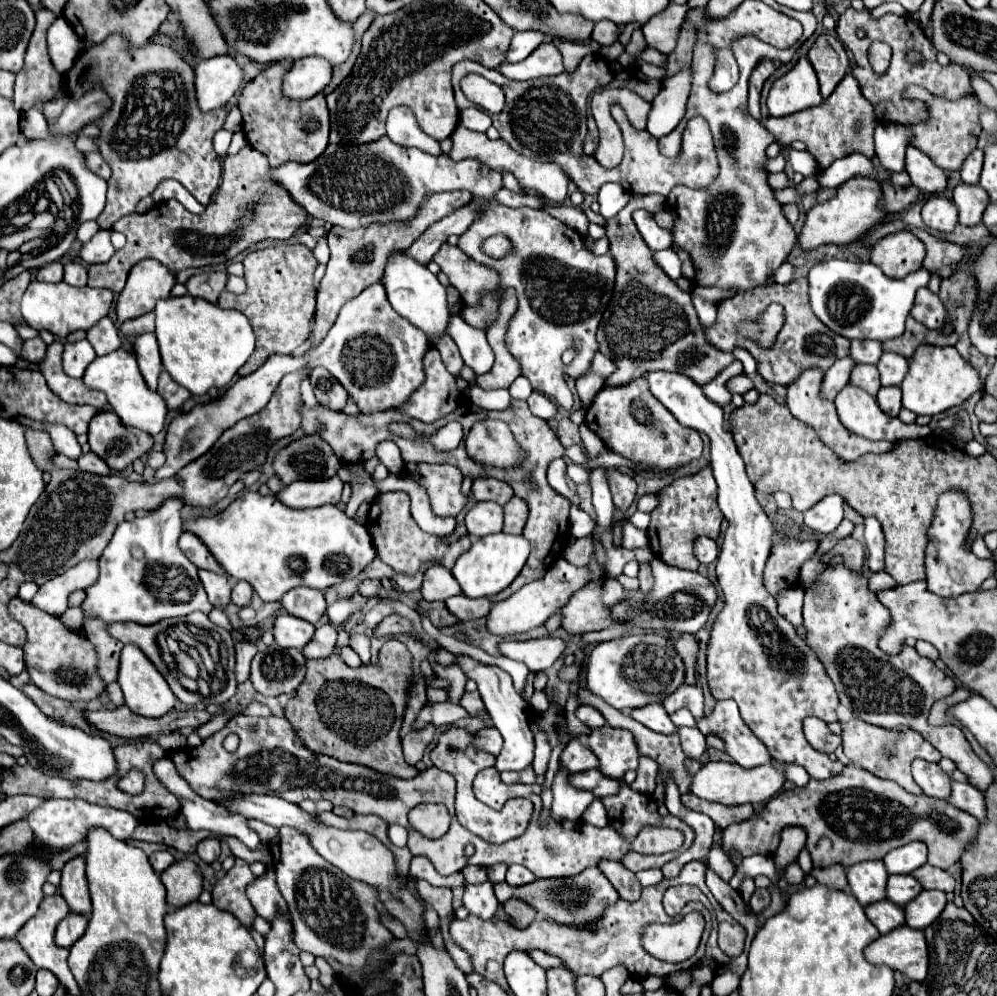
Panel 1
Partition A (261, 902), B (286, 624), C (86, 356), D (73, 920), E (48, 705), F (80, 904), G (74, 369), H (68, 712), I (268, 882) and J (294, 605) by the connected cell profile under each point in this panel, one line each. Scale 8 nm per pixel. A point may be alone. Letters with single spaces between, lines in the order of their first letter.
A I
B
C G
D
E H
F
J

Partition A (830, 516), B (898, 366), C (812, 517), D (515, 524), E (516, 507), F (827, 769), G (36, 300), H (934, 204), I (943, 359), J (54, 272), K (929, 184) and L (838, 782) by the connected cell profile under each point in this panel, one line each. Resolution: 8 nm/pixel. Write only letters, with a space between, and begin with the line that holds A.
A C
B
D E
F
G
H
I
J
K
L

